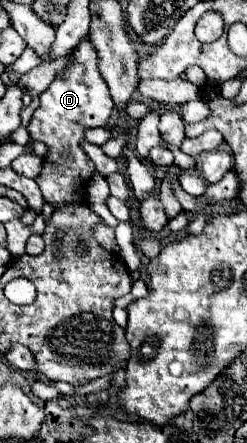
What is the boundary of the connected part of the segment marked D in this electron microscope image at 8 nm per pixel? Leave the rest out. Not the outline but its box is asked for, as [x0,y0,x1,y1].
[28,40,114,208]

